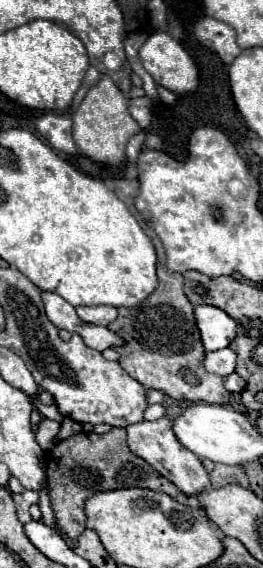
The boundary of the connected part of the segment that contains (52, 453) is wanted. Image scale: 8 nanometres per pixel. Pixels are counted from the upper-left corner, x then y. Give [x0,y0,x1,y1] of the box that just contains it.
[44,428,182,540]

